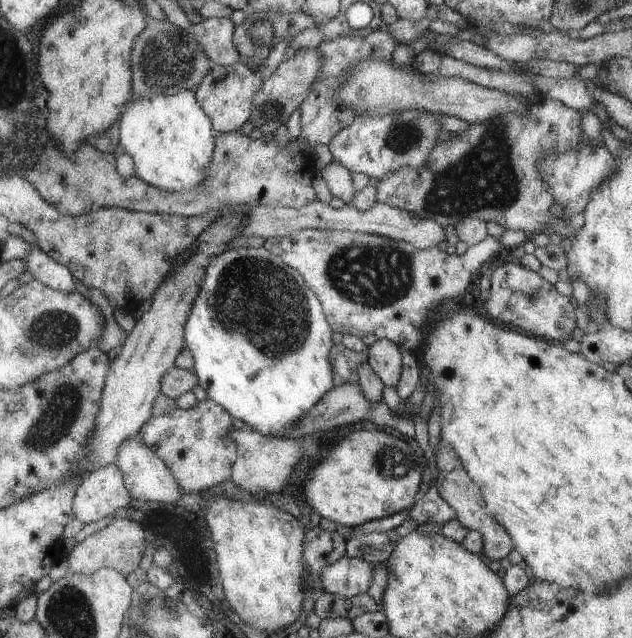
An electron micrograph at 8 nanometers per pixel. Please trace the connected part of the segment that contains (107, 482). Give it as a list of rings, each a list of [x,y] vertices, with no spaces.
[[[107,463],[87,474],[79,482],[72,498],[74,518],[84,525],[104,516],[111,516],[117,508],[129,502],[128,490],[123,486],[120,469]]]

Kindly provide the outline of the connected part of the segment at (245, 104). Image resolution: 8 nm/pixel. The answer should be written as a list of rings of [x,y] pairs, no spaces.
[[[241,62],[230,66],[214,65],[195,90],[200,108],[213,122],[213,131],[223,134],[240,130],[242,124],[252,115],[252,98],[262,83],[257,73]]]

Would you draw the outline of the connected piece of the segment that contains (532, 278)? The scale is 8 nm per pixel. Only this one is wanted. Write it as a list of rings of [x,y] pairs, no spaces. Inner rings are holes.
[[[501,259],[492,271],[490,294],[485,300],[485,310],[490,319],[511,324],[533,336],[559,344],[569,338],[573,340],[573,332],[577,332],[578,328],[578,306],[573,296],[561,295],[561,292],[557,292],[557,284],[550,284],[549,280],[545,280],[545,276],[541,276],[541,272],[532,272],[531,269],[509,259]]]

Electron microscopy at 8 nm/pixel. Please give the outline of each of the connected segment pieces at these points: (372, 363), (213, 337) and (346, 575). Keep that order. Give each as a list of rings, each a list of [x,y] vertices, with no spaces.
[[[379,340],[367,347],[367,364],[383,386],[395,388],[401,373],[401,349],[389,340]]]
[[[264,247],[261,248],[227,248],[215,258],[211,258],[205,270],[203,278],[199,282],[197,296],[189,308],[188,320],[184,325],[184,347],[189,350],[193,357],[193,369],[197,378],[198,393],[206,399],[213,400],[225,409],[232,418],[241,420],[246,427],[256,431],[261,435],[273,435],[281,432],[285,426],[291,428],[305,412],[309,411],[317,404],[325,392],[333,387],[333,376],[331,376],[331,364],[329,361],[329,352],[331,349],[331,326],[324,316],[320,302],[314,296],[311,289],[303,282],[300,274],[295,272],[287,265],[284,265],[283,258],[274,255]]]
[[[341,556],[321,570],[321,585],[327,593],[352,598],[365,593],[371,584],[373,566],[359,558]]]

